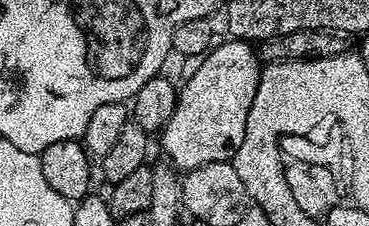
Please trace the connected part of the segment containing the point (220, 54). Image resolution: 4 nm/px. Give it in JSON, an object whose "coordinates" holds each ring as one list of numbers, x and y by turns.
{"coordinates":[[235,38,225,41,225,44,216,44,199,61,201,64,193,70,184,88,182,84,174,114,170,114,170,122,158,136,168,155,167,163,184,174,203,164,231,161,246,134,246,122,258,90,262,64,249,41]]}

